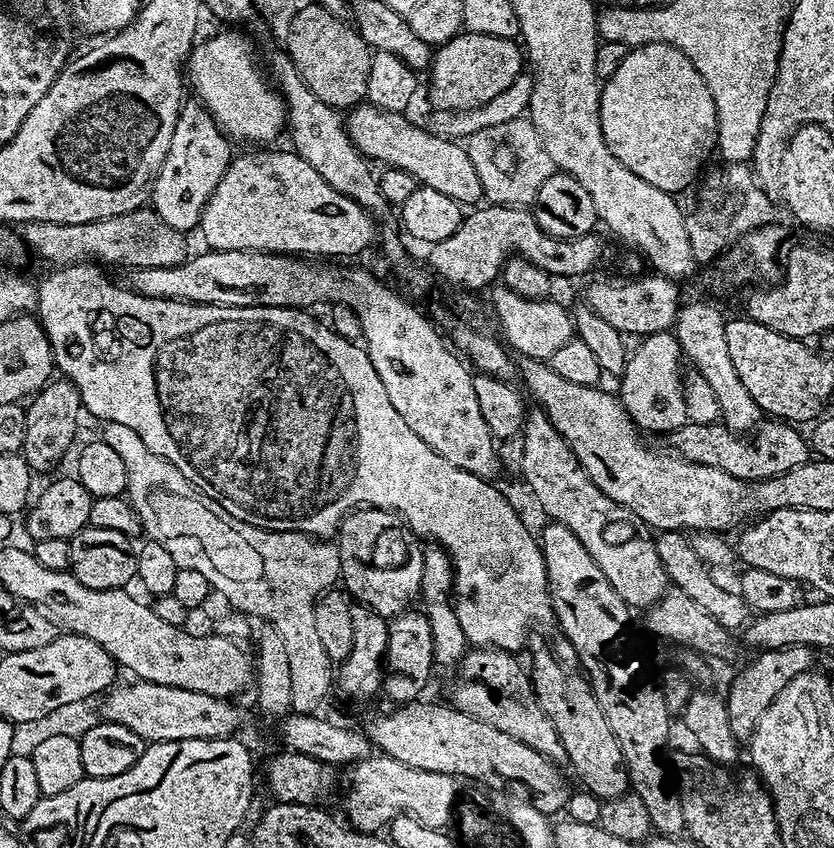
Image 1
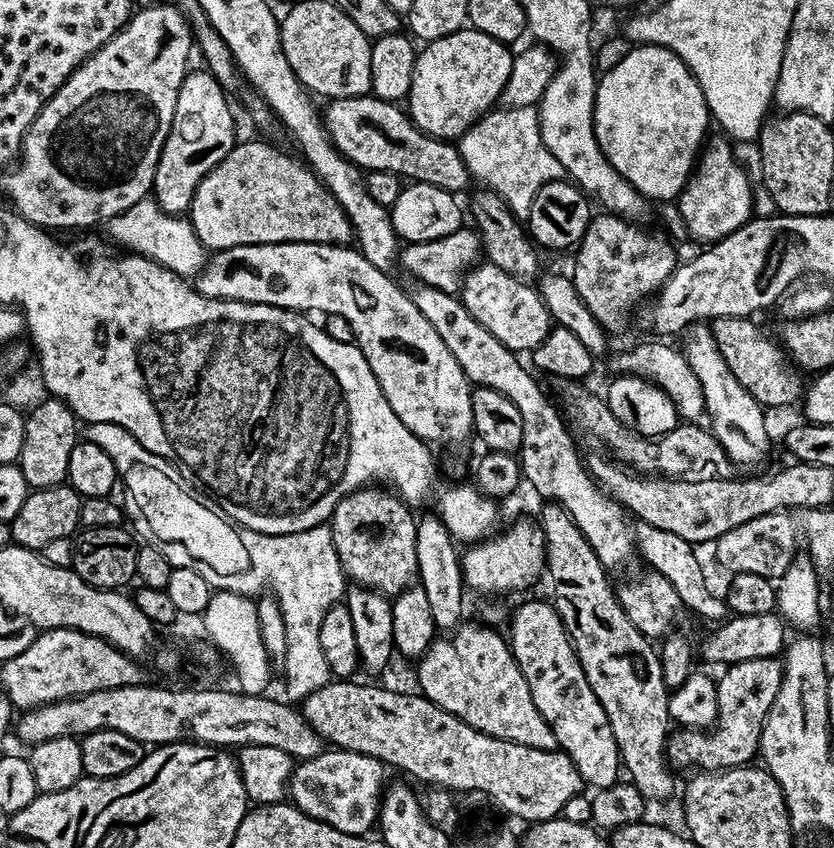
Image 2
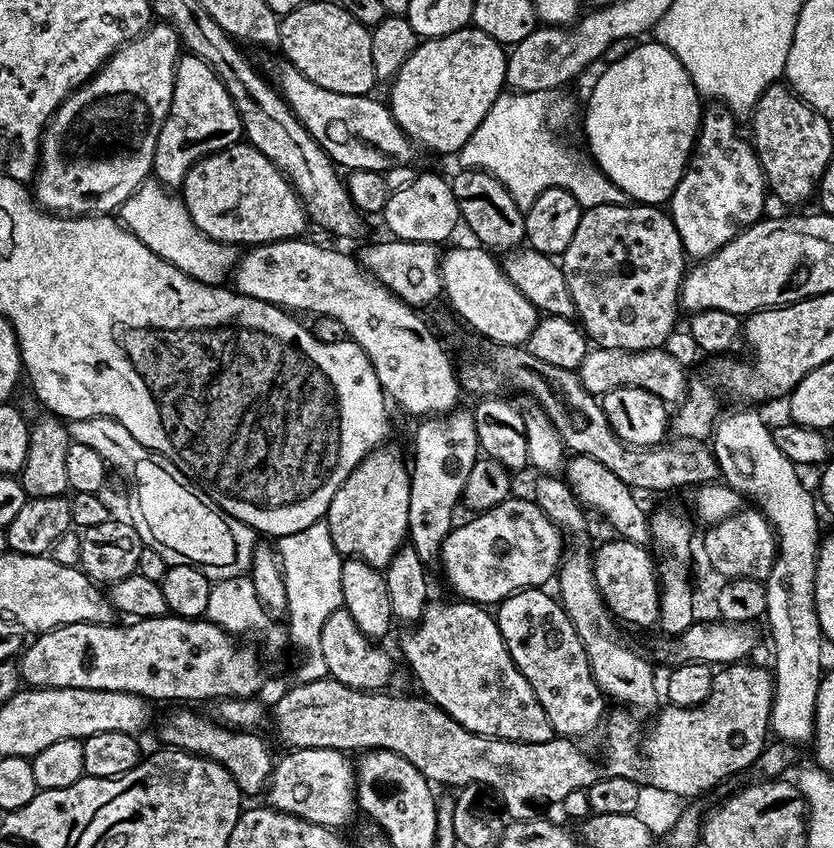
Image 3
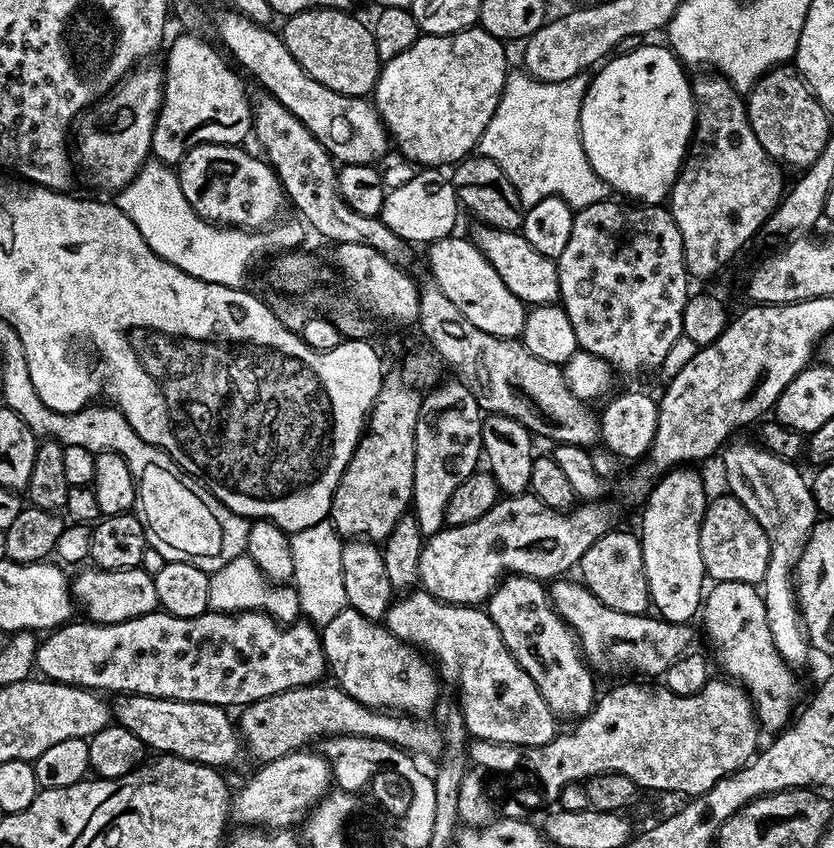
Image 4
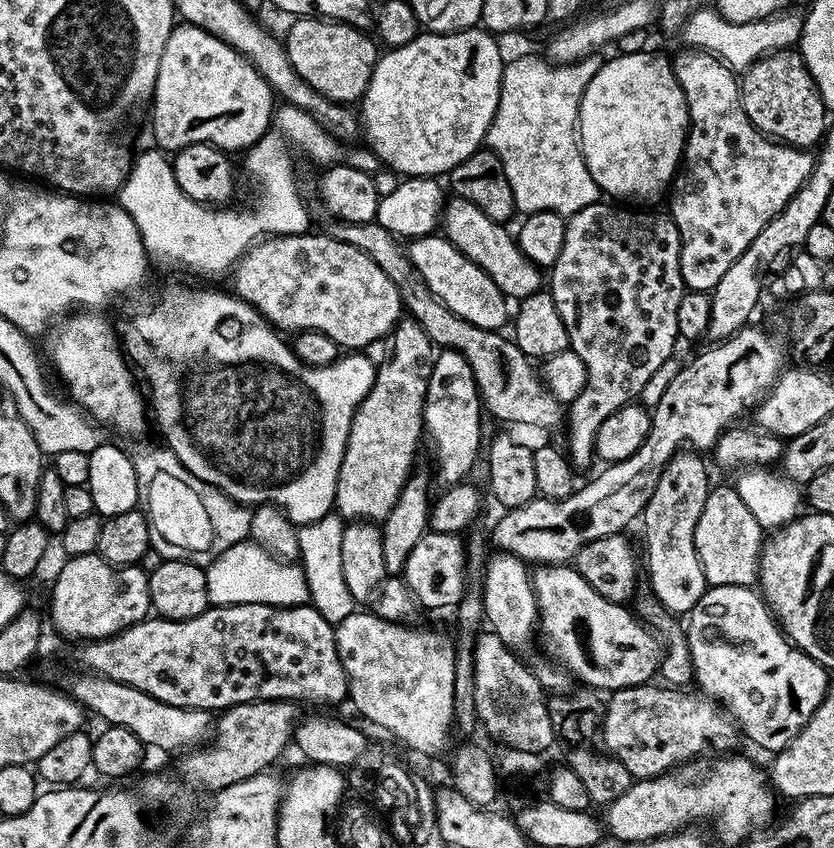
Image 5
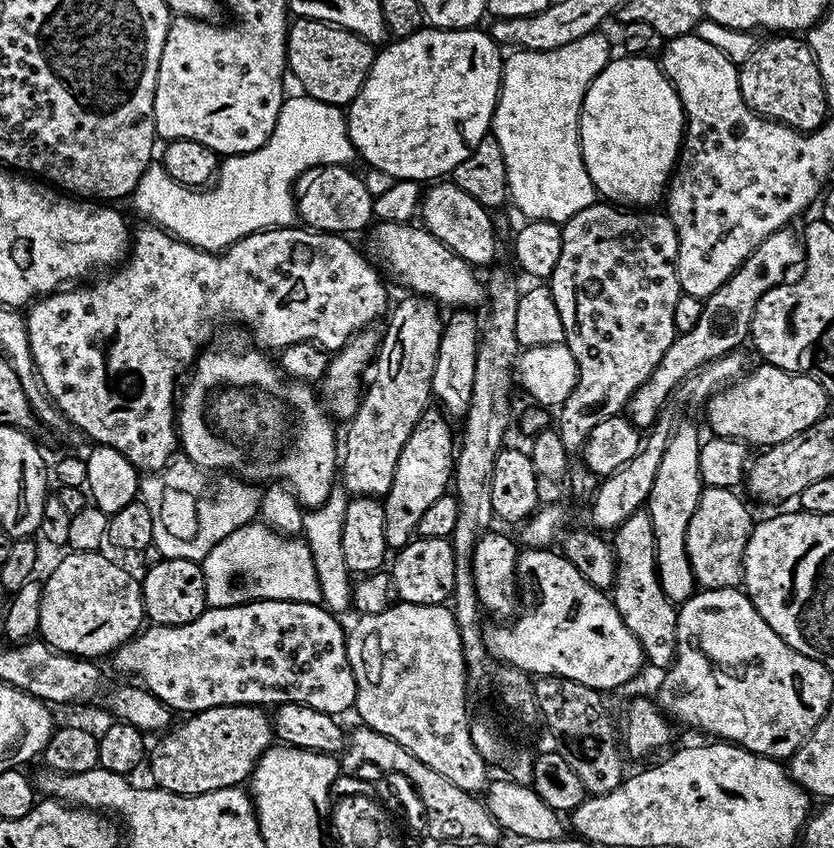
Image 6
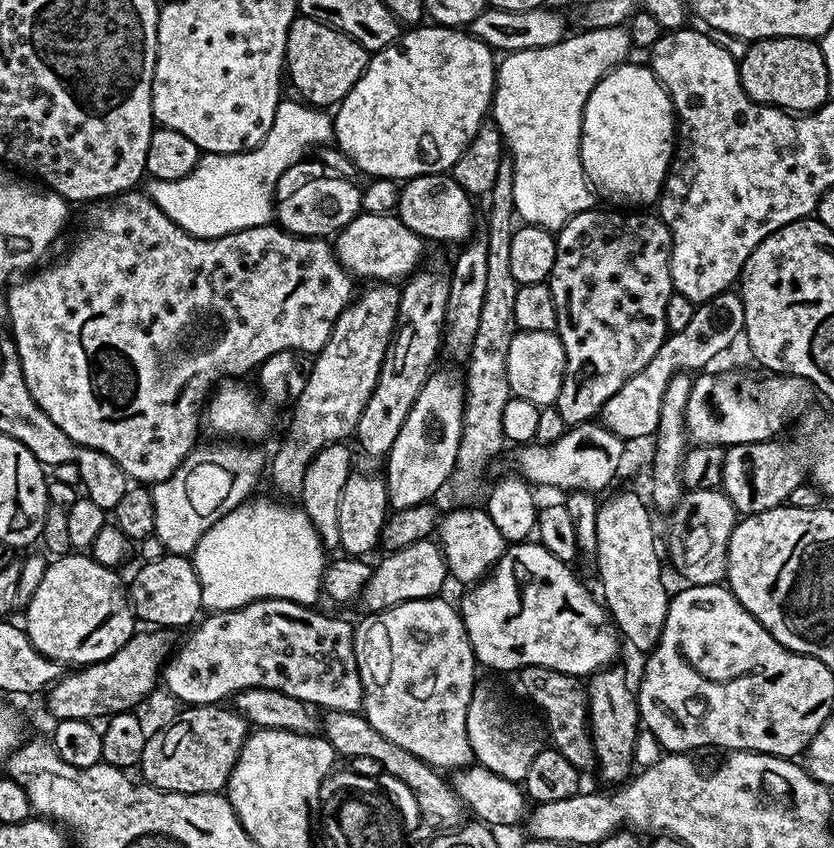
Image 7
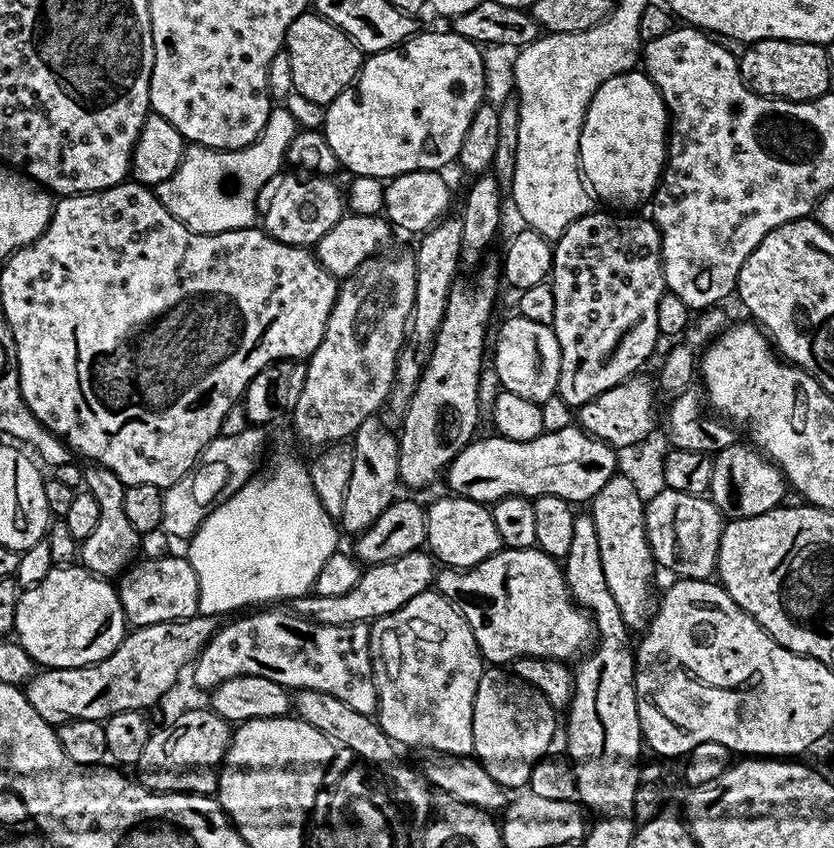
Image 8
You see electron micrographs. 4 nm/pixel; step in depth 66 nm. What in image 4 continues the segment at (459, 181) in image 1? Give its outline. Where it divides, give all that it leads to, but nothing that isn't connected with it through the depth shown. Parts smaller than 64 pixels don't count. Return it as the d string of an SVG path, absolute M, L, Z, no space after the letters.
M224 10L221 13L216 20L216 32L226 52L228 47L227 55L245 73L248 71L260 83L263 91L282 102L282 106L286 106L286 110L290 110L290 114L294 114L294 118L298 118L298 122L302 122L302 126L314 134L316 141L331 154L333 160L341 165L375 165L380 162L376 160L387 154L388 148L390 152L390 137L384 123L365 97L338 94L330 90L330 86L314 82L314 78L310 78L310 74L306 74L306 70L294 62L294 54L286 50L283 39L277 33L275 36L271 27L256 24L240 12Z

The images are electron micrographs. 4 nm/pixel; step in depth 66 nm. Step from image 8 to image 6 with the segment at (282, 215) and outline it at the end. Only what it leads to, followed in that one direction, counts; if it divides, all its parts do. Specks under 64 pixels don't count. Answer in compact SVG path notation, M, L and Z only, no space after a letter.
M329 164L321 167L316 176L304 189L298 192L298 216L307 227L318 232L353 234L373 223L373 189L364 185L364 180L351 167L343 164Z

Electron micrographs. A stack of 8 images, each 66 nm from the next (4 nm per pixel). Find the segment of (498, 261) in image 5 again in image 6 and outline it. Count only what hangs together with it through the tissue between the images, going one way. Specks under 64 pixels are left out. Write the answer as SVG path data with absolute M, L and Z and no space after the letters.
M441 178L429 183L423 189L418 209L422 227L442 242L465 262L473 266L491 265L496 256L496 228L492 225L489 209L484 208L462 186L458 186L450 178Z

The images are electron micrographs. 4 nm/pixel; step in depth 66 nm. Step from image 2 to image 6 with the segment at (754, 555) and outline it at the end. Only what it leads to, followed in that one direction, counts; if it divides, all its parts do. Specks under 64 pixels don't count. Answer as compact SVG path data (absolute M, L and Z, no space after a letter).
M705 487L700 493L700 504L688 523L684 549L701 589L735 588L744 579L744 551L754 517L736 494L731 488Z

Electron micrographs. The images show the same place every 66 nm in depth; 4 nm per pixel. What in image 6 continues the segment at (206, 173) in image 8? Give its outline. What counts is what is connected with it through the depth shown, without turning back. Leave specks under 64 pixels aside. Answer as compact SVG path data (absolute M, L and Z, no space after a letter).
M289 95L284 101L282 110L278 110L278 122L274 122L274 130L268 141L253 152L243 152L240 156L221 159L211 186L203 190L188 188L185 184L179 184L177 180L170 178L163 163L153 162L142 174L138 186L132 192L130 203L145 216L143 218L145 221L155 224L156 227L172 233L178 239L185 240L204 252L217 253L230 247L236 240L260 232L263 228L289 227L298 216L298 204L294 199L292 183L307 168L316 170L329 164L348 166L353 163L351 160L356 159L356 148L350 142L345 113L337 105L318 102L313 96Z

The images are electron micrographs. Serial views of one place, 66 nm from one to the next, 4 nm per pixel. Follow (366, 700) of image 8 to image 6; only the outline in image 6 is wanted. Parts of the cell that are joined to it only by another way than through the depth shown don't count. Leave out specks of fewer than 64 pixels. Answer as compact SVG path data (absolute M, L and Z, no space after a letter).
M250 600L247 604L231 604L228 608L209 607L198 618L194 618L185 624L158 624L148 626L139 634L121 644L114 653L116 668L120 672L129 672L144 688L152 692L173 713L195 714L202 710L210 710L227 704L250 704L253 706L275 705L276 692L289 704L305 704L314 710L322 710L326 714L339 717L340 712L351 713L356 706L356 683L354 682L354 670L350 670L350 658L346 654L348 637L346 628L339 624L337 617L320 604L307 604L306 602L294 602L293 600Z

